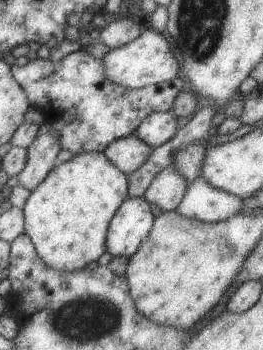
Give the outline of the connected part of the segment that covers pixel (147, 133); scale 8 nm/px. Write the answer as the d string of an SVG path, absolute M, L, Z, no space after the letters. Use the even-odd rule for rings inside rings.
M171 110L152 112L138 124L135 135L153 148L172 139L181 122Z

